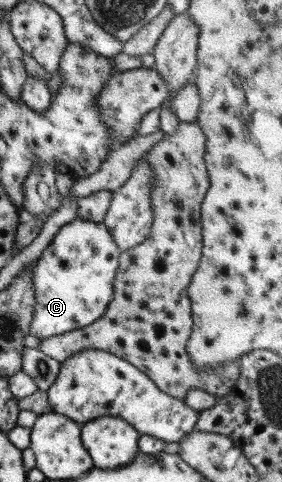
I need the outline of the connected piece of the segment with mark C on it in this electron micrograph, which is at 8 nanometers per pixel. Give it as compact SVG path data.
M75 217L58 228L50 244L29 268L36 303L28 334L47 339L82 328L100 318L112 298L112 284L121 254L103 223Z

